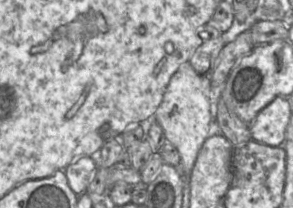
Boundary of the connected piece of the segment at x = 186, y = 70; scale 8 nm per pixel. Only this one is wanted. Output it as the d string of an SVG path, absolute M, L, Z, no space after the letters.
M188 61L182 63L170 77L152 120L160 124L166 140L173 144L180 154L180 170L184 176L183 192L185 192L185 180L189 181L198 152L214 131L216 123L212 112L210 77L198 74Z

